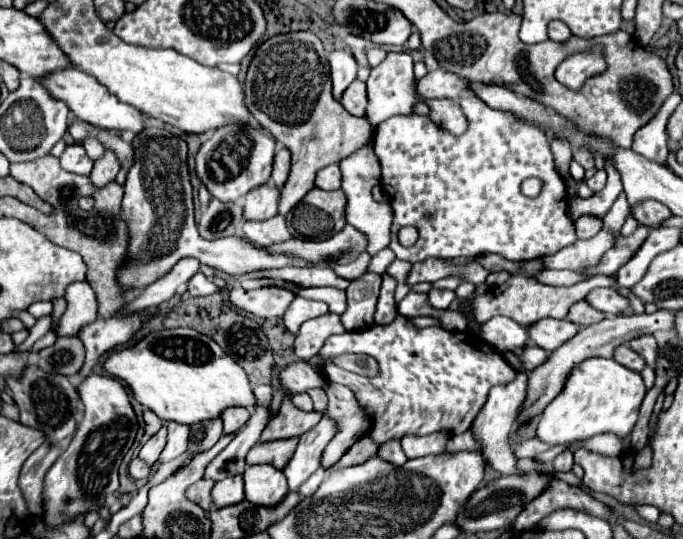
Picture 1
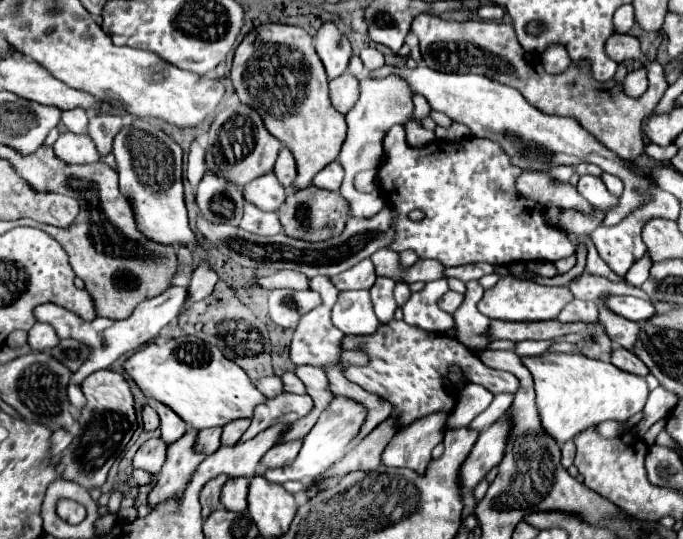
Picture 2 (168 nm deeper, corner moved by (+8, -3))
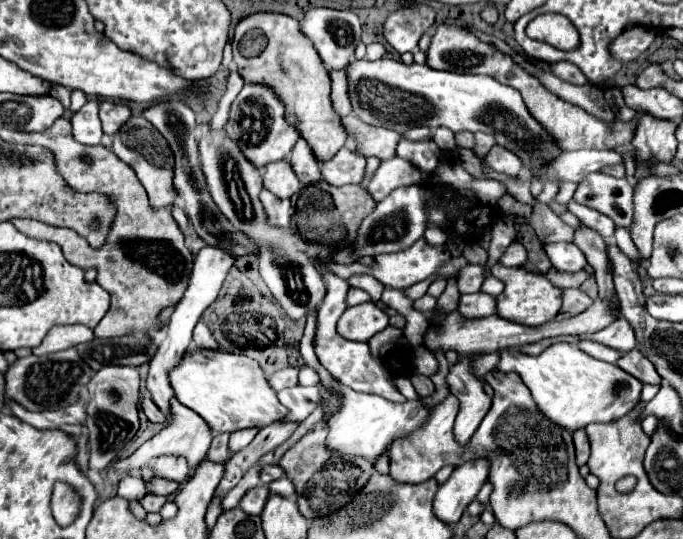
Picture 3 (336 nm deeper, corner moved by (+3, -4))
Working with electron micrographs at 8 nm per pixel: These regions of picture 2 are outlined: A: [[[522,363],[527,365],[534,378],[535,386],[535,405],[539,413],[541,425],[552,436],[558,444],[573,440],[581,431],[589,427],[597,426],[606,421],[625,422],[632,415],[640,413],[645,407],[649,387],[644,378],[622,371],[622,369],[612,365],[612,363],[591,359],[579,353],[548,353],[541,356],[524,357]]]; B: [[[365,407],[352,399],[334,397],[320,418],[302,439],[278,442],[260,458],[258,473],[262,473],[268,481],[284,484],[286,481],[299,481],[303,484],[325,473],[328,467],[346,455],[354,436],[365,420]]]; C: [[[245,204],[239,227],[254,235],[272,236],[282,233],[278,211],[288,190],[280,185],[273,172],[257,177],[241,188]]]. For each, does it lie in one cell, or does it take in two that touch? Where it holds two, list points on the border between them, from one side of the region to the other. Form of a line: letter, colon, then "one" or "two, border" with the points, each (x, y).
A: one
B: two, border (301, 439), (301, 446), (289, 463), (265, 470), (262, 473)
C: two, border (245, 202), (247, 201), (259, 209), (271, 211)

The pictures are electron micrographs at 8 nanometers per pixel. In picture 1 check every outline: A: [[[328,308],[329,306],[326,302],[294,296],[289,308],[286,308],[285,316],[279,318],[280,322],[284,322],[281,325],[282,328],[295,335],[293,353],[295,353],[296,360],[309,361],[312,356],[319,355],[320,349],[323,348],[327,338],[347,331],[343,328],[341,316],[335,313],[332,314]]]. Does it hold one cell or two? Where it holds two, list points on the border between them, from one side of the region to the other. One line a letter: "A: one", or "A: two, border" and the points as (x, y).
A: two, border (328, 311), (304, 321), (299, 326), (296, 335)

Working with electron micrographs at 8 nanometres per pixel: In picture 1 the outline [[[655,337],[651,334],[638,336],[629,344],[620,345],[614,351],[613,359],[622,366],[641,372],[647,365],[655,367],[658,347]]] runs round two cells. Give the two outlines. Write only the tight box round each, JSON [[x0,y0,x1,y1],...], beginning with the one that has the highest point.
[[628,334,658,368],[613,344,646,372]]

